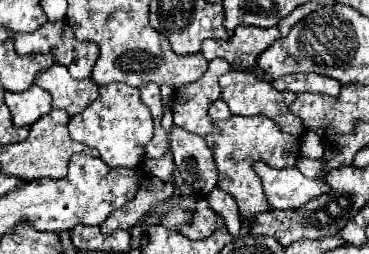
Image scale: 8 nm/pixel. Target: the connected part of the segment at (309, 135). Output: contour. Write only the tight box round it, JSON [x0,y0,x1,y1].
[301,131,323,159]

